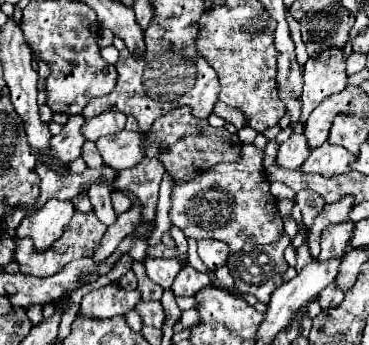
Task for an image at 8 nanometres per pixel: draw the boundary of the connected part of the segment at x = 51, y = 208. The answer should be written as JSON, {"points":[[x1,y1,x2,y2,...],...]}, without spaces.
{"points":[[50,199,40,211,34,215,22,219,20,229,16,229,16,239,30,237,34,241,36,251,46,251,46,247,52,247,56,239,60,239,64,227,70,223,74,215,72,201,58,201]]}

